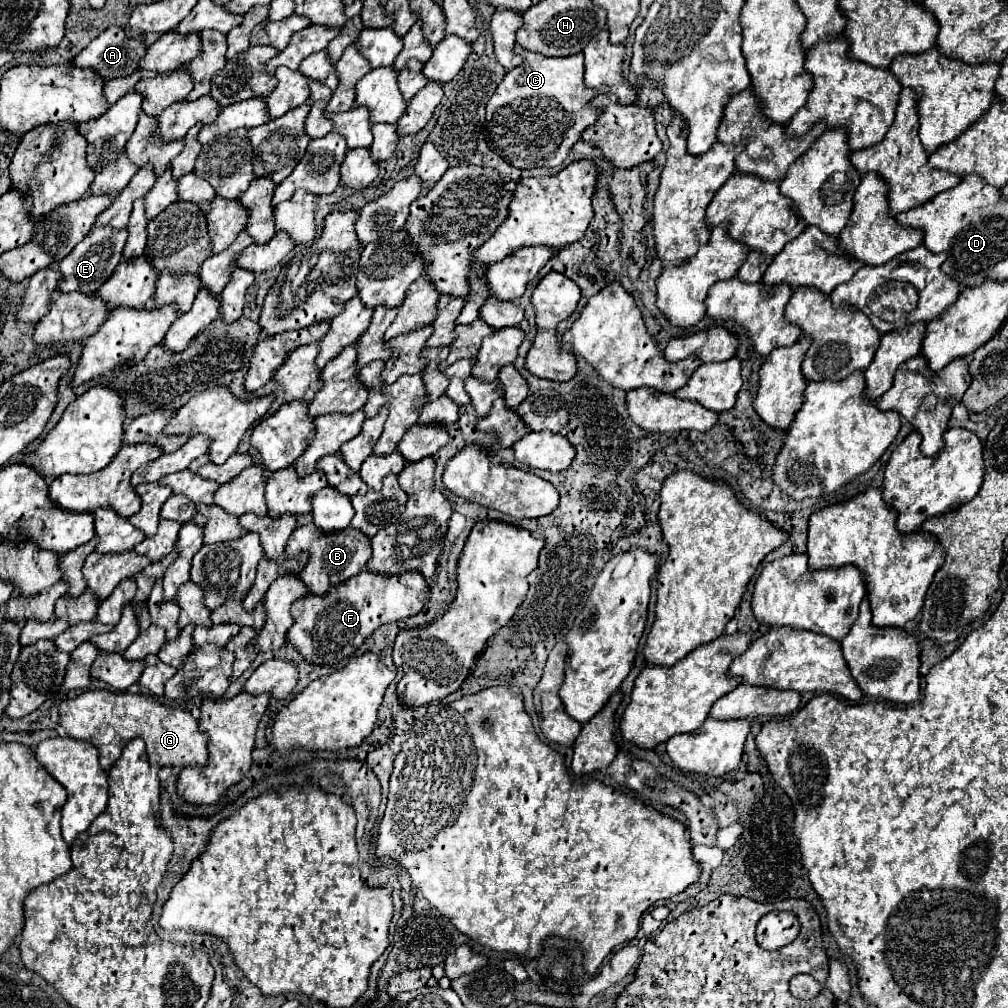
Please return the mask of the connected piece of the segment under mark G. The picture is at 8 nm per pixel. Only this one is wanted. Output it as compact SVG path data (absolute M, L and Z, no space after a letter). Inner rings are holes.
M90 690L74 700L60 704L60 726L74 740L90 742L100 752L102 770L110 770L112 764L120 758L122 748L132 738L142 738L146 742L148 762L152 766L198 766L202 768L208 762L206 734L198 730L198 722L190 712L180 708L170 708L160 704L152 696L128 694L128 692L108 692L108 690Z

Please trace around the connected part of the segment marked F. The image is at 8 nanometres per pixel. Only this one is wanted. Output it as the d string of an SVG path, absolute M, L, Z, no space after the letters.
M364 570L362 574L356 574L354 578L348 578L346 582L330 588L326 594L322 596L314 596L314 594L306 594L304 598L296 600L292 604L292 614L294 614L294 626L288 630L288 642L292 642L296 646L296 650L302 654L302 658L310 664L316 666L338 666L342 664L346 658L350 658L350 654L354 654L362 642L380 626L390 624L390 622L398 622L410 616L416 616L424 602L426 590L426 600L428 600L428 582L422 574L418 572L404 572L398 576L378 576L374 572Z

